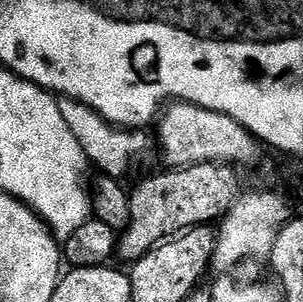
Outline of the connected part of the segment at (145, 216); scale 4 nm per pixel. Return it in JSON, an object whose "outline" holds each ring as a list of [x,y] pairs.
{"outline":[[[194,164],[191,168],[176,168],[165,170],[159,176],[150,176],[138,188],[138,193],[133,193],[130,205],[132,214],[130,224],[118,237],[119,257],[123,256],[127,262],[133,262],[144,258],[157,244],[163,244],[166,240],[173,240],[175,236],[191,229],[213,225],[221,221],[222,217],[230,211],[230,207],[238,201],[240,189],[238,189],[238,176],[229,164]]]}

